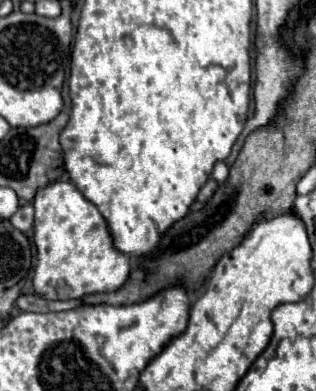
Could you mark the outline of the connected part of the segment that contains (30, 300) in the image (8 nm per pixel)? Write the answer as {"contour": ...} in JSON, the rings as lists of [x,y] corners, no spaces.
{"contour":[[[24,294],[16,300],[16,306],[24,312],[56,312],[56,310],[70,310],[70,308],[80,308],[86,306],[86,302],[80,299],[66,300],[66,302],[50,302],[44,300],[36,294]]]}

